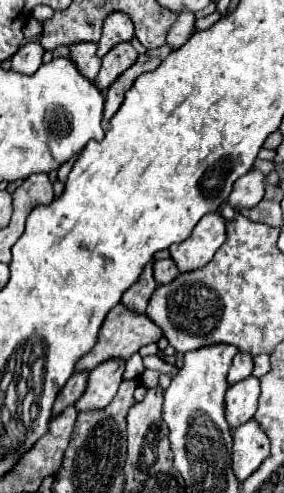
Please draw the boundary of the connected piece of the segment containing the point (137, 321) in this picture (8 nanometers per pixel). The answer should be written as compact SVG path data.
M115 306L105 322L103 322L103 330L99 332L99 342L95 344L95 348L85 354L79 362L77 362L77 372L79 370L93 370L97 364L101 364L103 360L109 360L109 358L131 358L131 354L135 354L141 346L149 344L149 342L159 342L159 338L163 336L163 332L159 330L159 326L155 326L155 322L147 316L147 314L137 314L135 310L127 308L127 306Z

